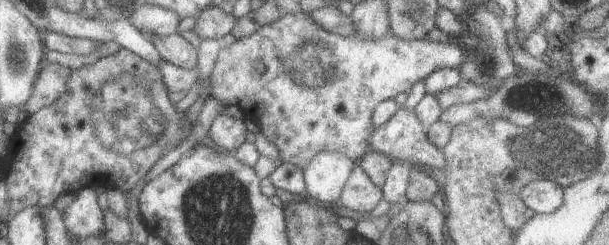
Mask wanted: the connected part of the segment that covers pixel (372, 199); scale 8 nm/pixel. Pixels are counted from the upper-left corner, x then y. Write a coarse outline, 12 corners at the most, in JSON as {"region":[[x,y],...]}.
{"region":[[357,164],[337,199],[349,211],[368,213],[382,198]]}

